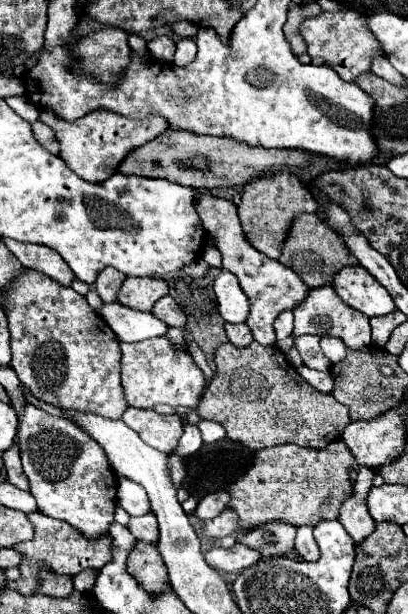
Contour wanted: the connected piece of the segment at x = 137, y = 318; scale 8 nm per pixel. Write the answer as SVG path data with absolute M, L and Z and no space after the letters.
M119 301L109 303L99 315L111 327L119 341L145 341L149 337L159 337L167 333L167 325L159 321L151 312L137 311Z

